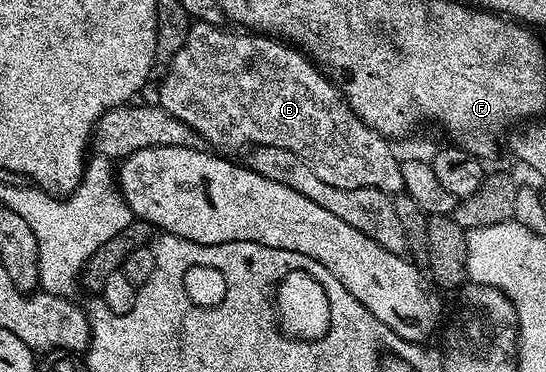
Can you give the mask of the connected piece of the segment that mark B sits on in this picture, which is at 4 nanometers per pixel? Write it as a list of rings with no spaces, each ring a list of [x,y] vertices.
[[[192,22],[189,29],[189,37],[185,37],[185,45],[181,45],[181,49],[177,53],[177,57],[173,57],[173,61],[166,68],[167,76],[163,79],[163,84],[159,87],[158,106],[168,111],[173,117],[177,117],[181,121],[185,121],[185,125],[192,127],[199,135],[200,140],[207,142],[212,148],[223,149],[219,147],[243,147],[248,145],[273,145],[281,149],[289,149],[293,153],[297,153],[297,157],[301,157],[313,169],[313,173],[317,173],[317,177],[321,177],[321,181],[325,181],[328,185],[337,185],[337,189],[377,189],[384,191],[392,197],[403,191],[403,182],[401,181],[401,169],[399,168],[400,156],[395,156],[395,151],[390,142],[384,136],[378,135],[373,129],[369,129],[359,120],[353,112],[351,106],[343,100],[343,96],[339,94],[335,84],[326,78],[316,64],[310,62],[302,51],[274,38],[258,33],[239,33],[243,35],[234,35],[233,32],[227,31],[223,27],[214,27],[212,23]]]

